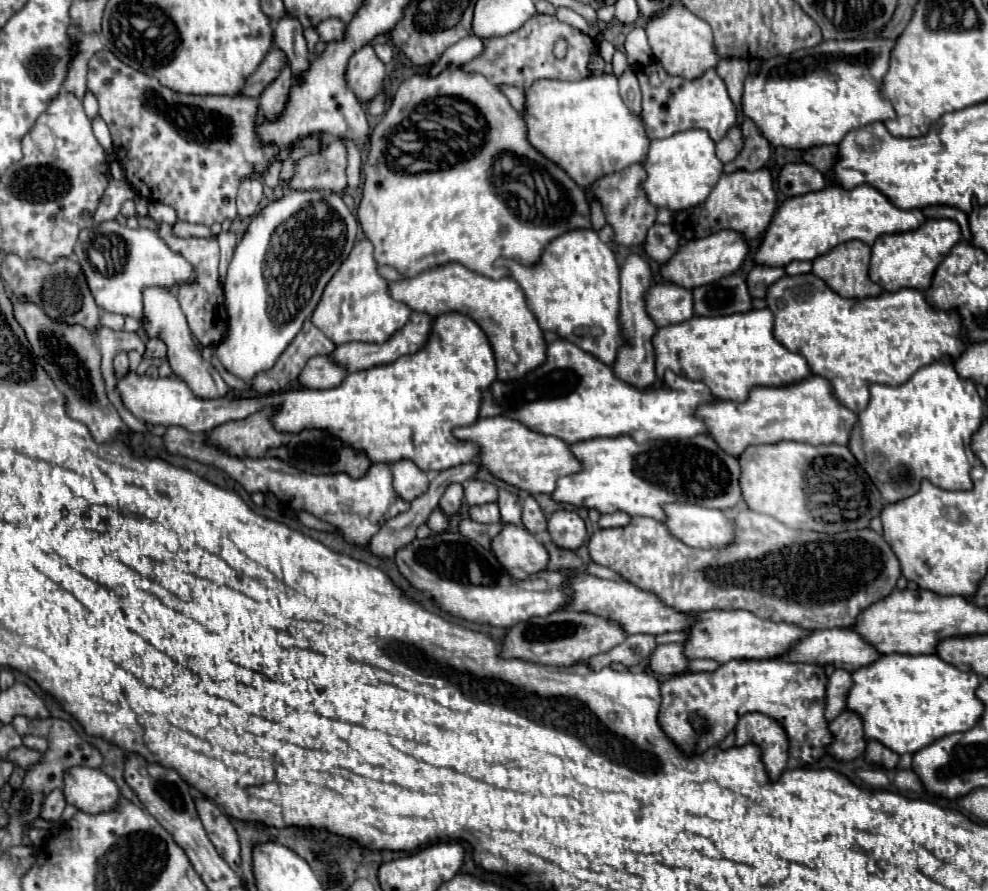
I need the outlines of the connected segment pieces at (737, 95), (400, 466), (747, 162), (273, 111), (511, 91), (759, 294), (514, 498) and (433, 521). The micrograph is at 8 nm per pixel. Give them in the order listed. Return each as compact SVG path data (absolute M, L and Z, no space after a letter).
M725 58L721 60L721 64L715 68L717 74L725 80L727 88L729 88L729 96L735 104L741 104L741 96L743 96L743 82L747 78L749 72L749 64L743 58Z
M399 460L391 464L391 470L393 470L393 486L401 498L415 500L421 494L425 494L429 486L429 478L427 478L427 472L417 468L415 462Z
M745 120L741 124L743 136L745 136L745 148L737 160L729 162L725 166L725 172L737 172L737 170L759 170L765 166L771 154L769 140L761 134L757 124L753 120Z
M285 68L285 72L281 72L281 76L277 80L273 80L273 84L269 84L269 88L265 88L265 92L259 98L261 110L269 120L279 120L283 116L283 110L287 106L289 100L289 90L291 90L291 72L289 68Z
M501 86L501 92L507 96L507 100L513 104L513 108L517 112L525 110L525 92L523 90L513 88L513 86Z
M755 266L749 272L749 294L753 298L765 298L765 292L771 284L775 284L779 278L785 276L785 268L773 268L773 266Z
M499 490L499 510L501 510L501 520L505 524L521 524L521 500L517 494Z
M437 508L437 510L431 512L431 516L427 518L425 524L427 524L435 534L439 534L439 532L445 532L445 530L449 528L449 518Z

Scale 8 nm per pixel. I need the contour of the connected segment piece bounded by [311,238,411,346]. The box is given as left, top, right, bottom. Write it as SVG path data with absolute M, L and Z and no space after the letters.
M365 238L353 246L353 252L335 272L333 280L329 280L311 320L337 346L351 340L383 344L409 322L411 308L405 302L397 302L389 296L389 282L377 272L377 268L379 264L373 258L373 244Z

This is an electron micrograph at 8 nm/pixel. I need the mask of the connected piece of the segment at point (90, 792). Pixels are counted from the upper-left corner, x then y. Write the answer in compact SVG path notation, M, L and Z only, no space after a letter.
M73 766L63 774L63 794L67 804L83 812L109 812L119 800L117 784L101 770Z

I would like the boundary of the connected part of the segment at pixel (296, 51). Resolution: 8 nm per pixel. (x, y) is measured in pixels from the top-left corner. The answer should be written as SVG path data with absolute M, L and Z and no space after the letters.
M285 14L275 22L275 44L287 52L293 78L299 80L309 70L311 58L307 50L307 40L303 36L303 26L295 16Z

